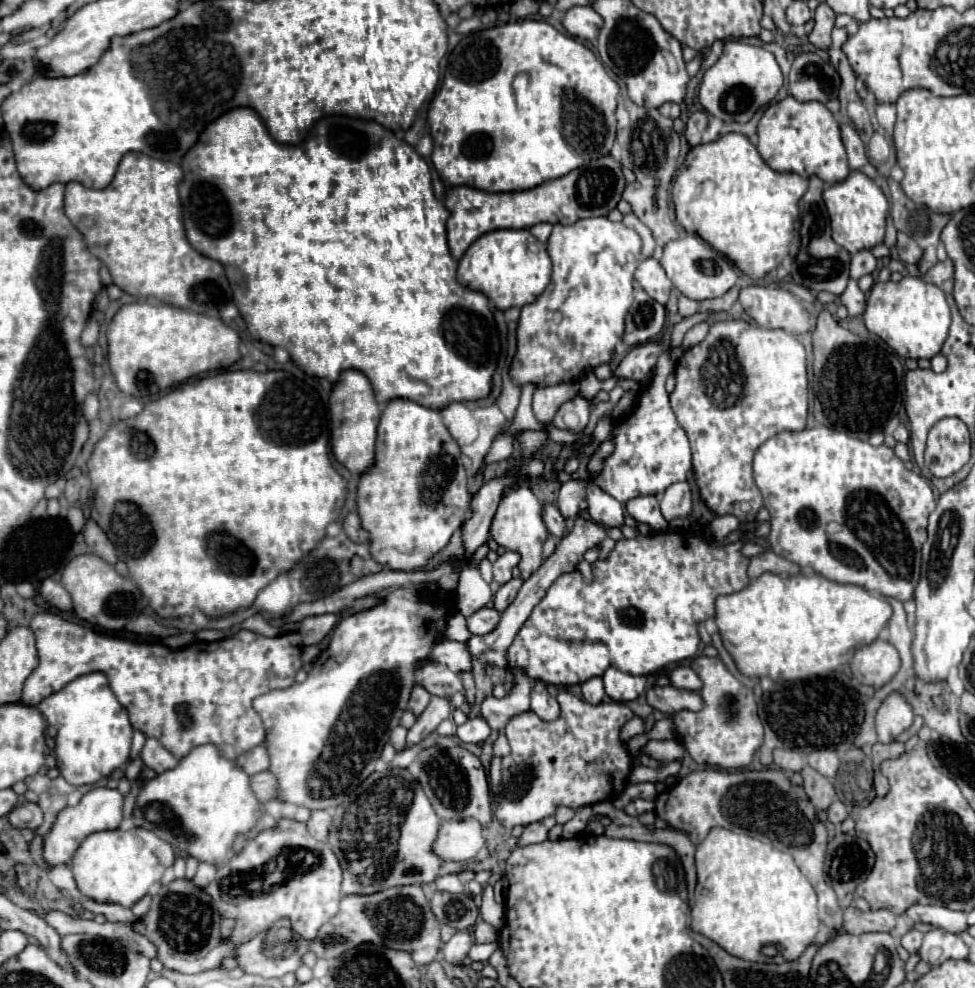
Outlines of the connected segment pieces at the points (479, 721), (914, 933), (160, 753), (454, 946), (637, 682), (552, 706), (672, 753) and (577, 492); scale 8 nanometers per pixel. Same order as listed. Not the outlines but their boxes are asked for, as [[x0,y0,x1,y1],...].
[[456,716,492,742],[902,930,924,954],[140,738,178,774],[442,930,474,964],[602,668,646,702],[530,680,560,720],[642,739,685,763],[558,480,586,518]]

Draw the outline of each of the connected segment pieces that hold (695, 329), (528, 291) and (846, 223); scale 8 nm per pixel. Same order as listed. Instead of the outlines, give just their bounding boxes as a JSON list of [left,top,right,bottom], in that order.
[[682,322,708,350],[458,230,552,308],[824,170,888,254]]

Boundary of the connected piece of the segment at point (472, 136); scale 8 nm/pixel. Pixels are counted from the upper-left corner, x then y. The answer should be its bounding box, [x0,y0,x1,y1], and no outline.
[428,18,632,192]

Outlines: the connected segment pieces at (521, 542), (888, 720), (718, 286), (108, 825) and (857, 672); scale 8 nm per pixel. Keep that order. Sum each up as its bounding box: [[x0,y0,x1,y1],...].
[[490,486,548,580],[876,694,914,744],[660,236,738,300],[44,788,124,868],[850,640,900,688]]

